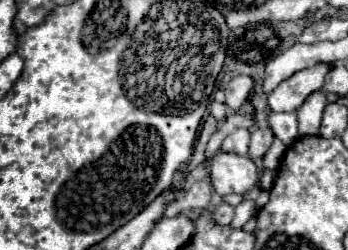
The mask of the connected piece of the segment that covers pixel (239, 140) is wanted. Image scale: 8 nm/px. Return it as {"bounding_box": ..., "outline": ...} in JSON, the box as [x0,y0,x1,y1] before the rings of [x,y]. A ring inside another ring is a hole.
{"bounding_box":[221,129,251,155],"outline":[[[237,129],[237,131],[233,131],[233,133],[223,141],[221,151],[229,151],[229,153],[237,153],[237,155],[247,155],[249,139],[251,139],[249,129]]]}

